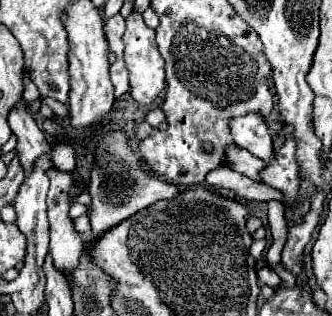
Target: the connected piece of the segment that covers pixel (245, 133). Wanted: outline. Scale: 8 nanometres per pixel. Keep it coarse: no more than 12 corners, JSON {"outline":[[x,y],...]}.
{"outline":[[261,115],[231,121],[239,147],[271,161],[273,139]]}

